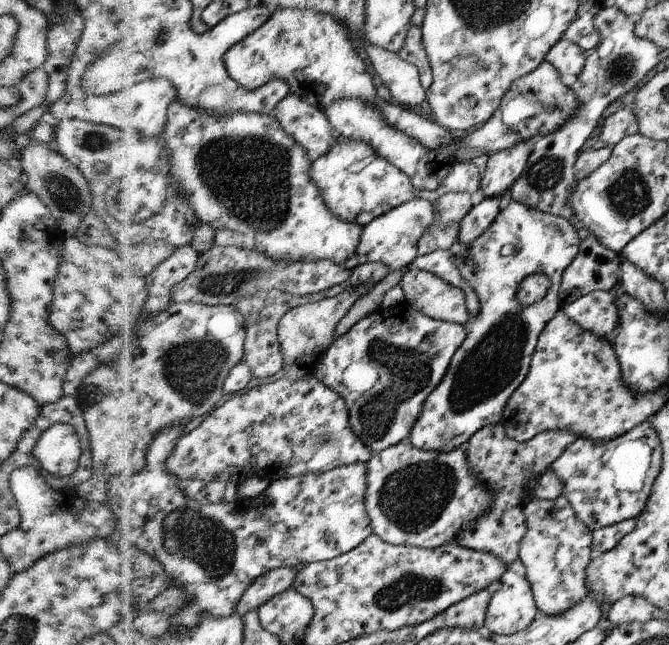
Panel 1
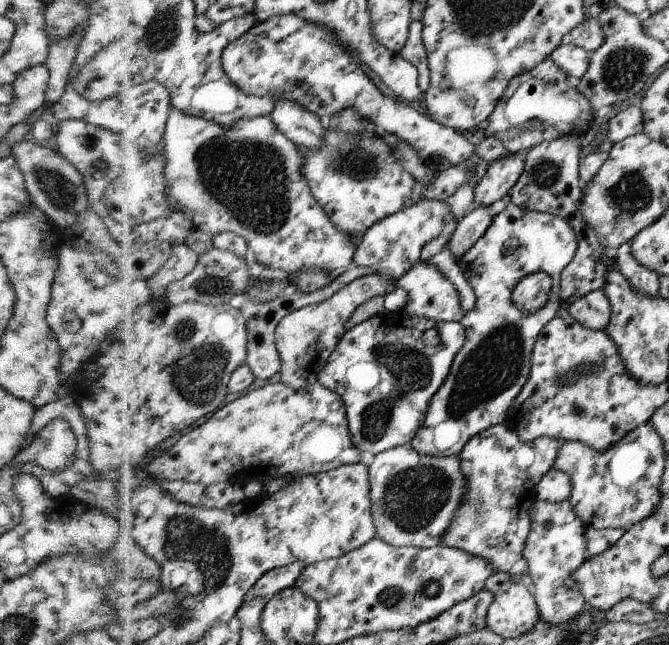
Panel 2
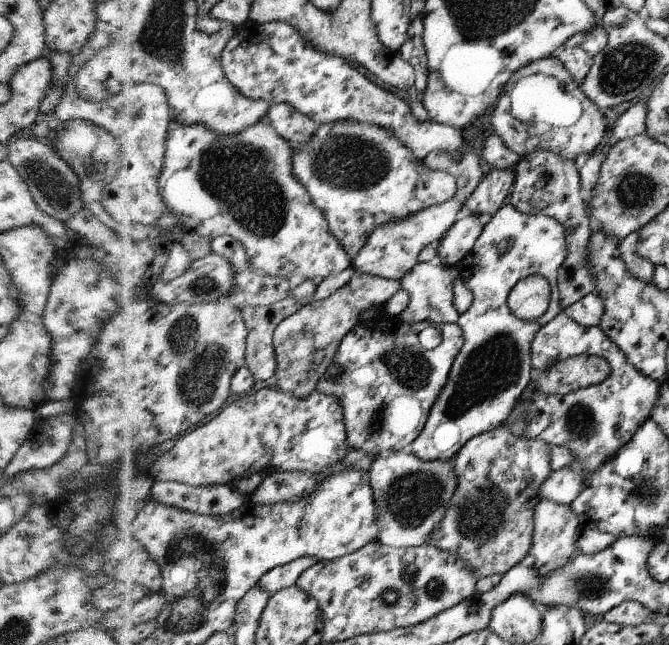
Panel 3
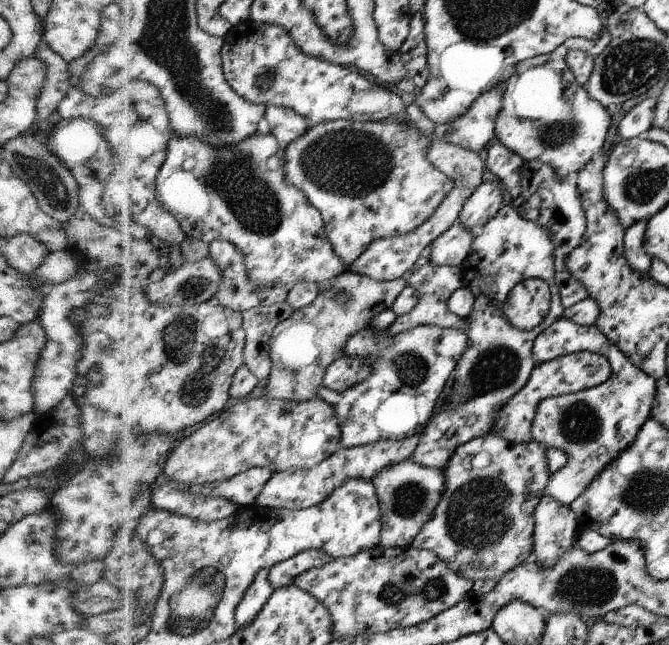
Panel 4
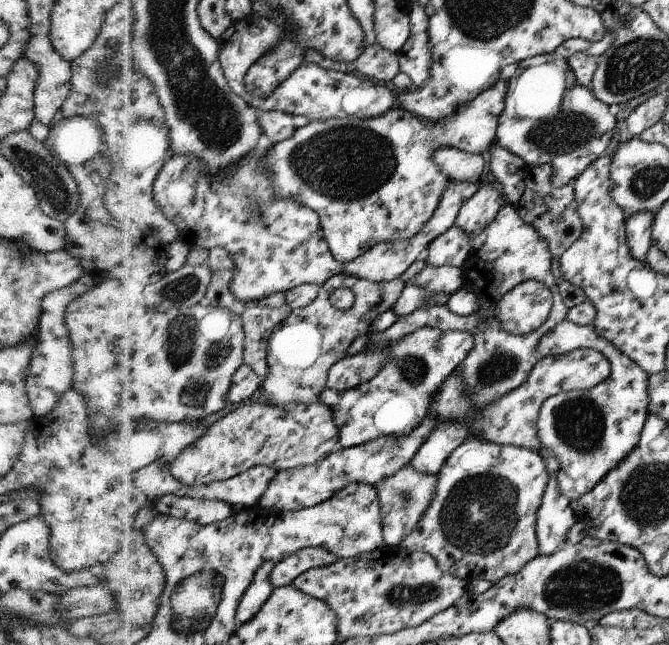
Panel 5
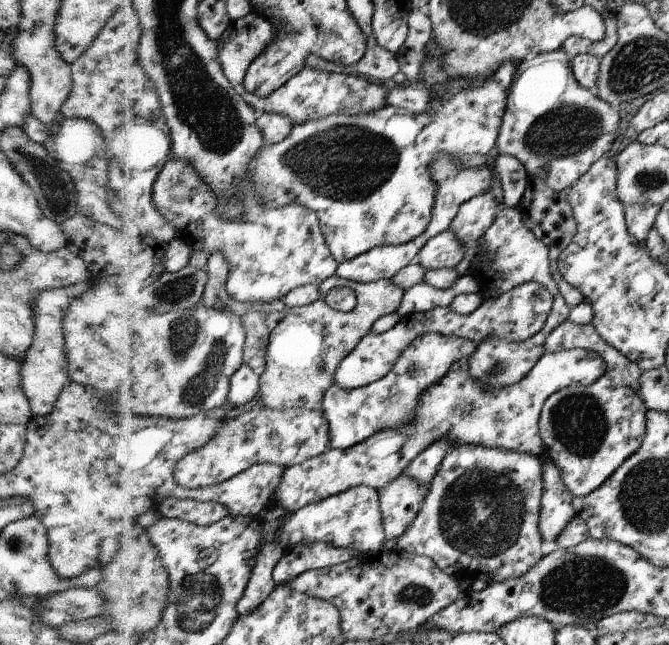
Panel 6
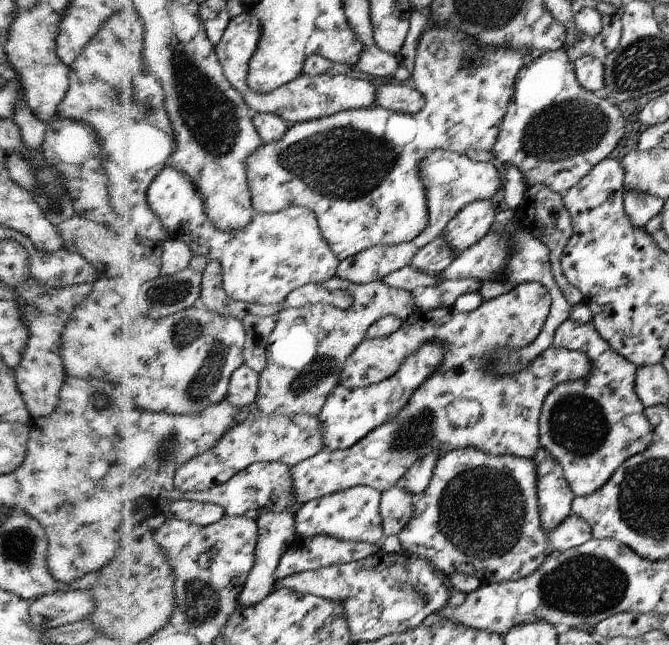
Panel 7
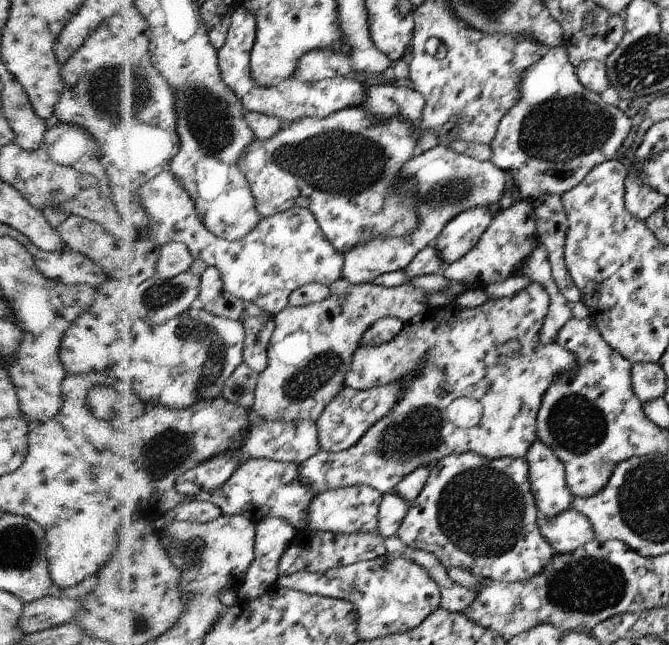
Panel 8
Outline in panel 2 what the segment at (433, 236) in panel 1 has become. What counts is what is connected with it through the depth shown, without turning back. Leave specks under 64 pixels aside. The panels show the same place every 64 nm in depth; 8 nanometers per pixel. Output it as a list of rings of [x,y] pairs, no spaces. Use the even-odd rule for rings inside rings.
[[[471,183],[460,184],[459,188],[443,201],[446,205],[450,206],[450,209],[454,214],[454,222],[451,223],[451,226],[449,226],[443,234],[429,242],[426,242],[421,247],[420,255],[418,256],[419,261],[428,261],[444,248],[444,244],[450,236],[450,231],[452,231],[452,226],[457,222],[455,220],[456,216],[457,218],[459,218],[459,216],[463,216],[463,212],[465,212],[467,206],[472,202],[473,187],[474,186]]]

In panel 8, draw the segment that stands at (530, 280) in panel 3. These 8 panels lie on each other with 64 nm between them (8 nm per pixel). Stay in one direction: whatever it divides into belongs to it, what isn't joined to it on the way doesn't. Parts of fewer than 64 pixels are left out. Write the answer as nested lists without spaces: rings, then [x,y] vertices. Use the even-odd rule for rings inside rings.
[[[531,282],[523,290],[520,290],[511,298],[496,298],[487,299],[480,305],[466,309],[456,306],[451,302],[445,306],[427,308],[423,313],[417,314],[412,320],[404,322],[403,328],[399,334],[382,345],[362,346],[354,354],[353,362],[350,366],[345,384],[347,387],[354,389],[371,389],[389,383],[399,383],[404,380],[408,383],[401,390],[400,400],[396,405],[392,406],[384,417],[381,417],[371,428],[368,433],[355,446],[347,450],[332,453],[329,451],[321,451],[309,458],[300,466],[301,480],[310,488],[313,489],[314,495],[320,495],[328,490],[340,489],[341,487],[350,487],[355,485],[369,485],[378,491],[382,496],[391,492],[394,486],[401,481],[413,470],[421,467],[429,467],[433,462],[439,461],[440,458],[447,457],[450,454],[459,454],[464,452],[472,452],[473,454],[481,455],[483,458],[496,459],[499,457],[511,457],[524,459],[525,453],[532,446],[532,442],[536,438],[536,414],[540,408],[540,402],[543,400],[548,386],[555,380],[559,371],[570,371],[572,364],[576,361],[576,356],[572,355],[568,350],[565,350],[556,341],[543,345],[540,343],[540,329],[543,328],[544,318],[547,316],[549,294],[539,283]]]

